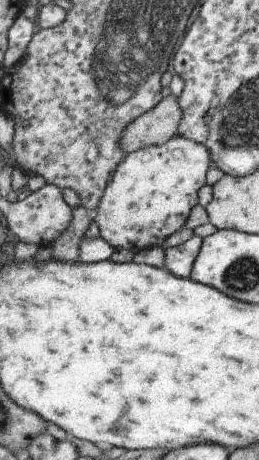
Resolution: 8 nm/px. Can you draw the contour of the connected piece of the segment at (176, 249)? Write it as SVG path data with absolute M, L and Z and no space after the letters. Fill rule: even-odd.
M193 235L189 240L179 246L173 246L165 251L165 268L181 278L189 278L192 275L196 258L200 255L200 250L204 238Z

